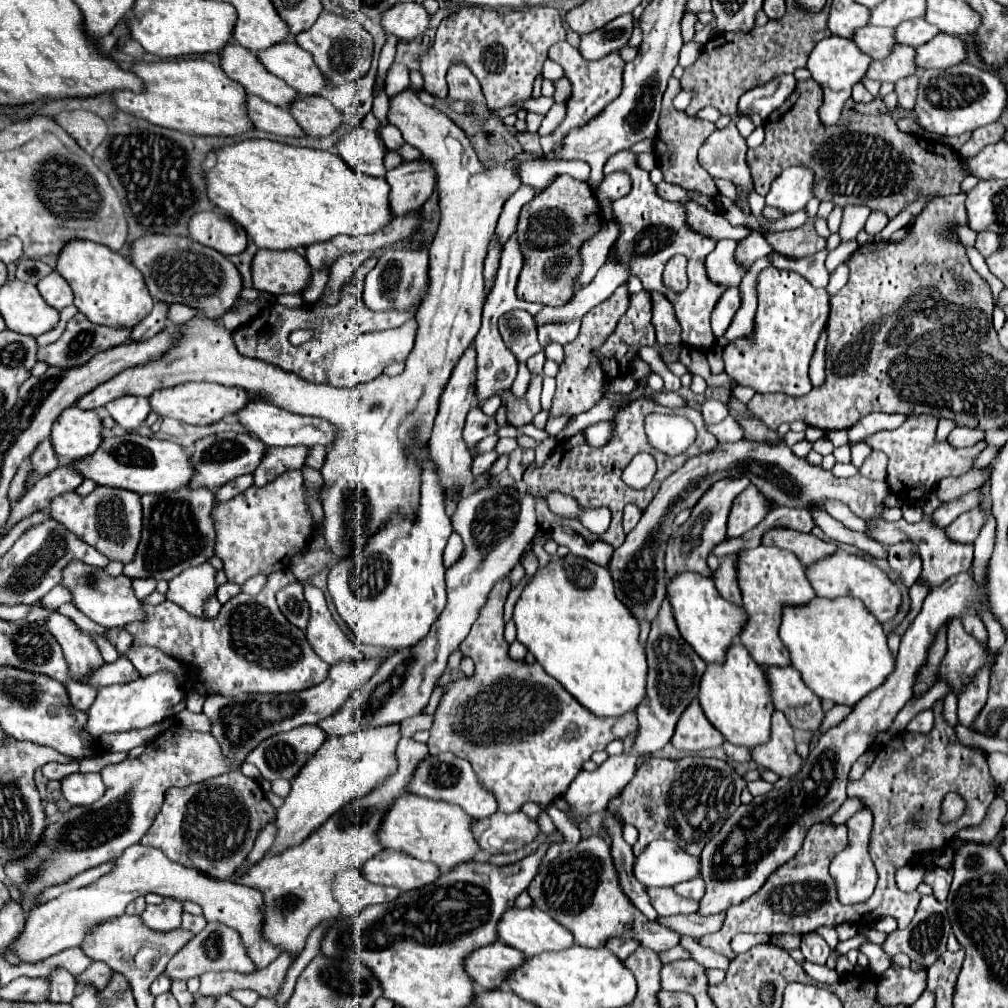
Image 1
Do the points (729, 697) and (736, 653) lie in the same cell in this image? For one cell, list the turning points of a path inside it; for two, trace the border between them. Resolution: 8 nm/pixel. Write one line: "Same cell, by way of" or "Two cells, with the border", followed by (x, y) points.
Same cell, by way of (730, 673), (741, 662)

